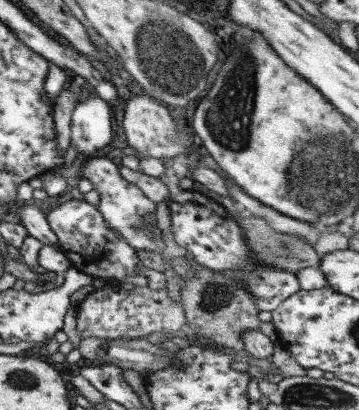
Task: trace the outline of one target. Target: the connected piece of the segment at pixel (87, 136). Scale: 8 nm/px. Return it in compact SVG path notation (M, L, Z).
M96 93L78 102L70 123L70 141L78 155L88 159L112 142L111 114L111 106Z

